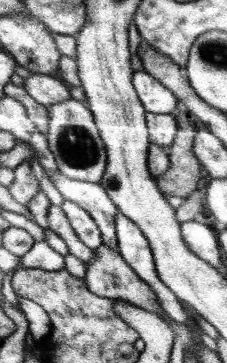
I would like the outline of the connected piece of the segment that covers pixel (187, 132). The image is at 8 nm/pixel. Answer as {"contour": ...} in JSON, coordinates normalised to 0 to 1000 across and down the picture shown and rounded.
{"contour":[[[802,298],[771,317],[780,369],[753,397],[753,421],[740,427],[749,457],[731,477],[683,488],[683,504],[700,526],[731,540],[819,545],[868,526],[890,455],[846,413],[868,372],[868,353],[846,331],[850,317],[811,309]]]}

